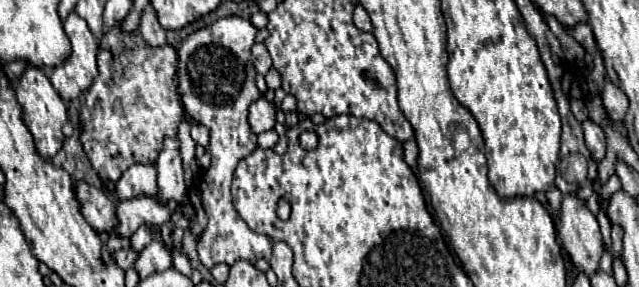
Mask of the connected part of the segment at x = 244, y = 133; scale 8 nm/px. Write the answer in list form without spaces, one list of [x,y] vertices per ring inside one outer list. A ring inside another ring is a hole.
[[[225,17],[205,25],[179,45],[177,49],[177,87],[185,111],[203,127],[209,129],[211,165],[199,181],[201,205],[209,217],[209,225],[197,241],[201,263],[211,269],[217,263],[233,265],[237,259],[271,259],[271,239],[253,233],[239,217],[231,203],[231,179],[237,163],[257,149],[257,135],[247,123],[247,113],[253,101],[261,97],[255,85],[255,67],[251,63],[251,47],[257,29],[249,19]]]

